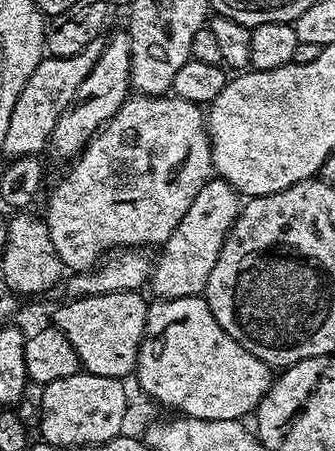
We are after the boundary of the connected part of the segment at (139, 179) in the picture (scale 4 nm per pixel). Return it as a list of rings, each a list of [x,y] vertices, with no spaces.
[[[134,94],[126,99],[125,104],[115,113],[115,117],[110,119],[90,139],[81,154],[68,164],[69,172],[54,185],[53,192],[49,195],[49,208],[43,212],[43,218],[49,226],[51,241],[55,245],[55,253],[59,253],[62,264],[70,272],[80,273],[96,267],[102,256],[112,252],[114,249],[145,249],[148,248],[148,243],[154,243],[154,245],[165,243],[167,237],[171,237],[175,225],[179,225],[179,221],[183,221],[183,213],[187,213],[187,209],[191,209],[191,201],[195,201],[197,190],[210,178],[211,166],[212,159],[209,156],[207,123],[203,118],[202,108],[198,104],[191,101],[183,101],[176,97],[154,97],[152,95]]]

